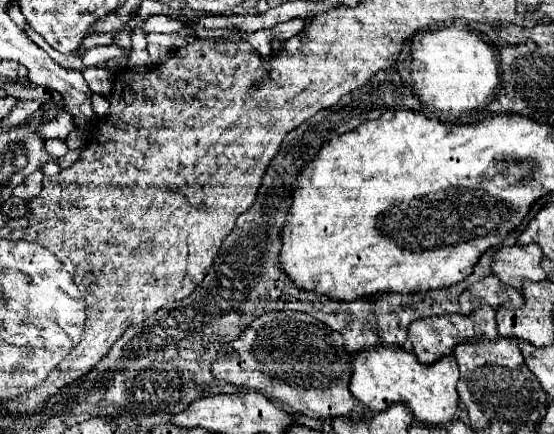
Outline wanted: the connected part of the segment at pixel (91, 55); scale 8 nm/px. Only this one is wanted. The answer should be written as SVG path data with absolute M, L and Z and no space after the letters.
M96 45L96 47L90 47L90 49L86 51L86 55L82 57L82 63L84 63L86 67L94 67L94 65L100 63L100 61L118 57L118 53L120 53L120 47L116 47L116 45Z

